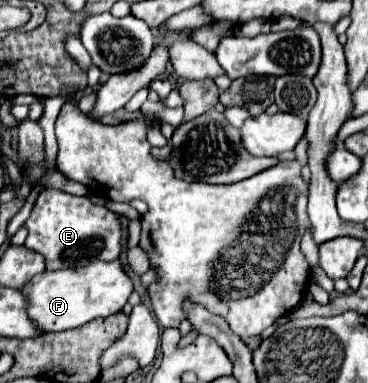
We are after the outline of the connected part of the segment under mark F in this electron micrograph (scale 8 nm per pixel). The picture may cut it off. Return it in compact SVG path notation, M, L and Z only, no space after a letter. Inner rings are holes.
M91 262L83 268L71 270L45 270L25 282L21 288L27 298L27 316L41 332L63 332L71 328L79 328L95 318L117 314L125 304L129 294L133 292L133 282L123 272L121 262Z

